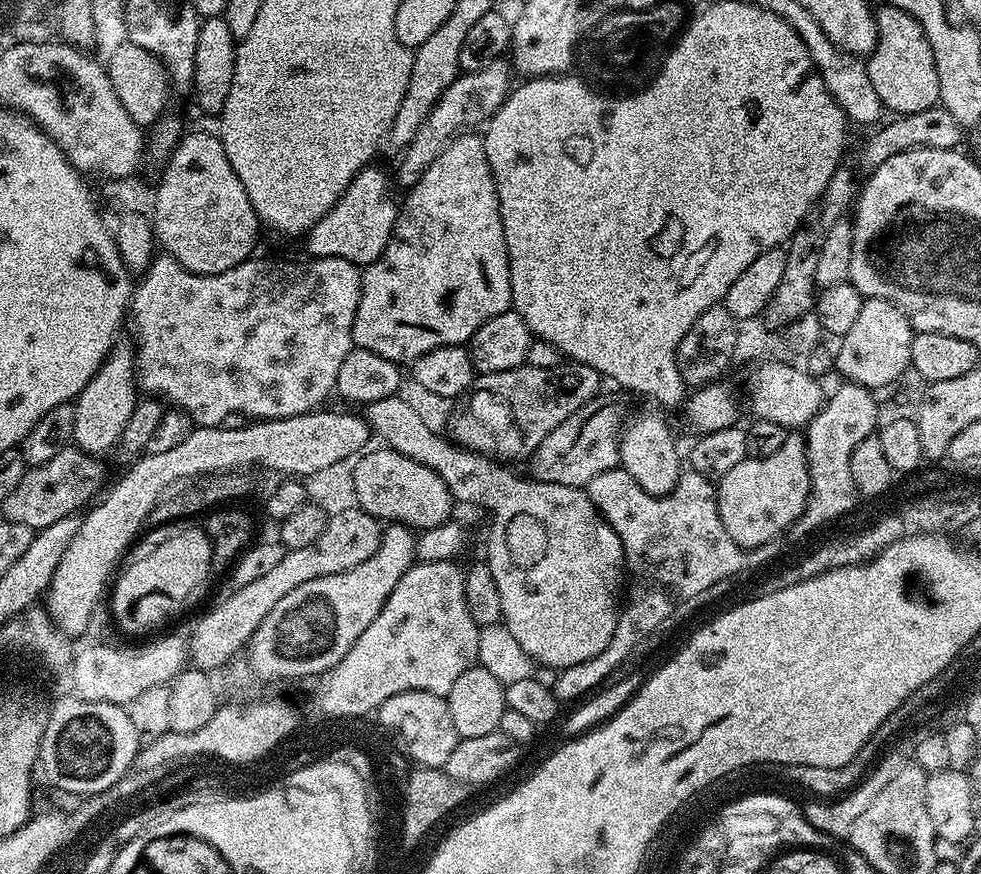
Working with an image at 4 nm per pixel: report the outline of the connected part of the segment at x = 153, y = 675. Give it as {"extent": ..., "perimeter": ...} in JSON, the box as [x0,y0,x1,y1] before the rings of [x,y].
{"extent":[70,636,189,706],"perimeter":[[[164,636],[161,640],[152,640],[149,644],[144,644],[141,648],[115,648],[112,644],[92,644],[89,648],[84,648],[75,653],[70,665],[72,672],[72,684],[75,695],[84,700],[94,702],[110,702],[111,704],[122,704],[127,706],[131,700],[138,698],[142,690],[150,690],[150,686],[168,684],[178,673],[184,671],[186,661],[189,659],[188,645],[185,637]]]}

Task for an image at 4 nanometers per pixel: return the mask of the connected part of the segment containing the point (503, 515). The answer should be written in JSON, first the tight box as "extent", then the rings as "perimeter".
{"extent":[362,395,626,670],"perimeter":[[[397,395],[378,399],[376,402],[365,405],[362,415],[371,431],[375,435],[377,433],[387,447],[400,454],[405,454],[406,457],[414,458],[416,462],[427,468],[433,468],[446,482],[446,486],[452,492],[453,501],[460,503],[461,500],[464,504],[481,504],[482,507],[492,511],[492,533],[488,536],[486,563],[490,566],[490,574],[494,574],[494,583],[498,585],[498,594],[502,597],[502,623],[508,627],[510,634],[514,634],[515,640],[522,645],[522,650],[526,650],[526,654],[530,654],[537,665],[557,670],[569,668],[578,662],[586,662],[586,658],[594,658],[594,654],[601,653],[609,645],[610,638],[613,637],[614,630],[617,628],[617,618],[622,611],[622,593],[626,582],[624,547],[617,532],[605,522],[604,516],[594,506],[594,502],[583,487],[547,484],[533,478],[523,480],[522,477],[515,476],[510,469],[503,468],[505,466],[503,463],[465,449],[450,441],[445,435],[440,436],[439,431],[426,424],[423,418]]]}

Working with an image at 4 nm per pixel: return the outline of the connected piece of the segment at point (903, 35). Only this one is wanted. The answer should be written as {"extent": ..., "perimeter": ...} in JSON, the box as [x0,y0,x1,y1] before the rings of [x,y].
{"extent":[866,2,940,114],"perimeter":[[[886,2],[881,3],[880,9],[875,9],[874,15],[876,45],[866,63],[870,83],[885,109],[892,114],[903,114],[937,107],[940,104],[938,70],[934,50],[930,50],[930,42],[924,36],[924,27],[913,16],[906,14],[906,10],[898,10]]]}

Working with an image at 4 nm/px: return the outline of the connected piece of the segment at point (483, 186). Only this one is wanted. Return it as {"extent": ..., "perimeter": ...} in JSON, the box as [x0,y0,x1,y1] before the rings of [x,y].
{"extent":[352,130,512,366],"perimeter":[[[469,130],[455,136],[449,144],[430,162],[430,166],[420,175],[418,182],[412,188],[407,189],[404,205],[399,205],[398,215],[394,220],[394,239],[385,244],[380,256],[367,269],[363,269],[360,277],[360,301],[358,310],[354,314],[354,326],[352,327],[352,342],[355,347],[374,350],[374,354],[382,354],[382,358],[392,360],[401,366],[411,365],[413,360],[422,358],[430,350],[438,350],[442,346],[467,345],[472,335],[490,318],[509,311],[512,308],[512,283],[510,282],[510,266],[508,265],[508,251],[506,250],[506,238],[504,227],[500,217],[500,203],[496,193],[496,179],[492,177],[490,162],[486,158],[486,146],[483,135]]]}

